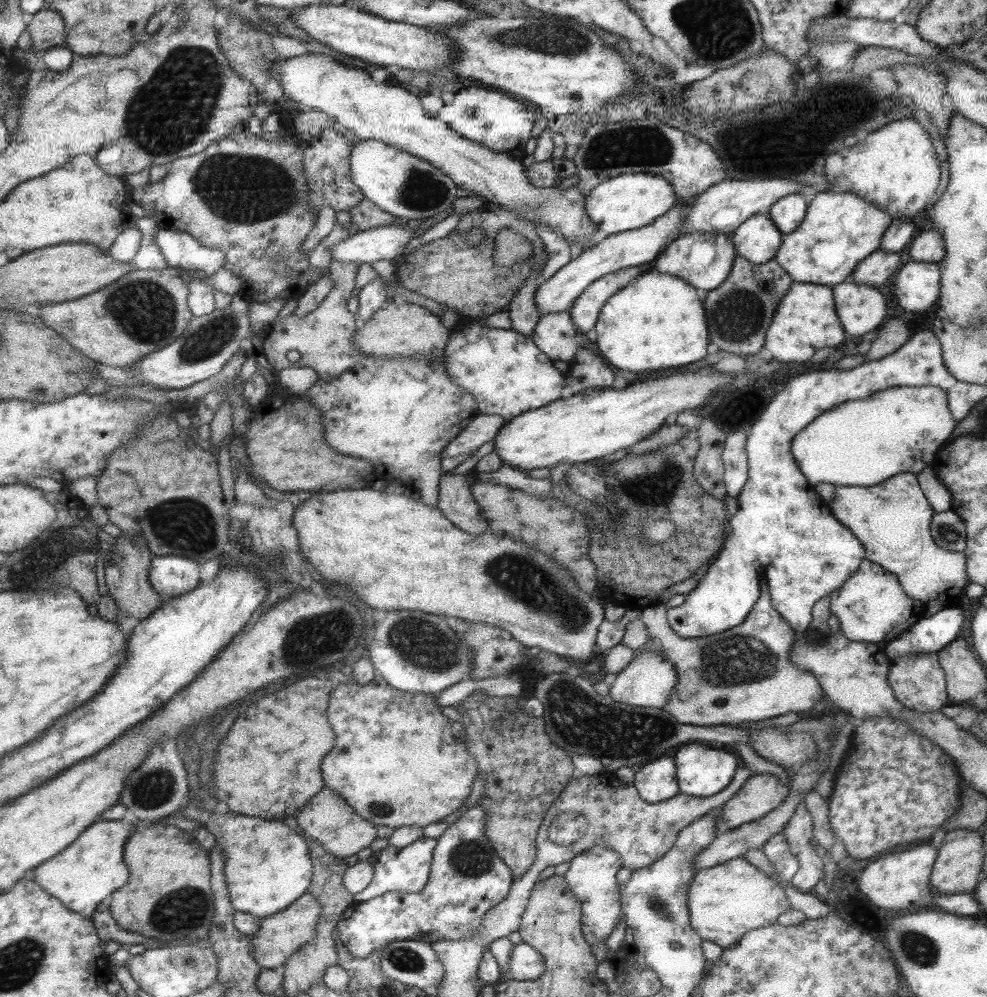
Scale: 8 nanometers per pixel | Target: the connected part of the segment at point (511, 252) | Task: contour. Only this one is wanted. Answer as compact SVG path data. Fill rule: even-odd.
M509 229L498 232L494 240L494 260L499 266L513 267L531 255L531 243L519 233Z

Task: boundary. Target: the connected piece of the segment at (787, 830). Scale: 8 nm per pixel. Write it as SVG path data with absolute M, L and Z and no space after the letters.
M804 798L801 799L781 833L786 837L789 848L798 857L800 864L790 884L807 893L821 879L823 861L821 852L816 850L818 845L813 838L812 817L805 809L804 801Z

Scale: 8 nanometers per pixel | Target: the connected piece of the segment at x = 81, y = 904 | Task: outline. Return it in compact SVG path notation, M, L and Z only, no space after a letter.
M97 820L65 851L40 864L34 872L34 880L43 885L47 892L62 900L67 908L91 919L103 900L109 899L115 891L129 882L125 846L135 831L136 826L129 824L127 820Z

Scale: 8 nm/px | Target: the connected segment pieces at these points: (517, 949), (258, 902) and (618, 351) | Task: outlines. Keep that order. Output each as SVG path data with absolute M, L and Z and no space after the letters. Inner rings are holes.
M523 942L513 945L508 965L509 973L504 981L537 980L546 970L545 960L539 951Z
M211 814L204 824L224 850L226 863L223 872L230 893L230 903L236 911L247 913L251 916L265 918L277 912L285 911L294 900L301 898L307 890L311 880L311 859L305 840L301 835L289 830L281 820L272 821L255 816L239 816L239 814Z
M651 270L637 276L635 282L606 301L592 331L598 355L611 368L647 372L701 360L705 356L709 326L703 302L691 285L682 278Z

